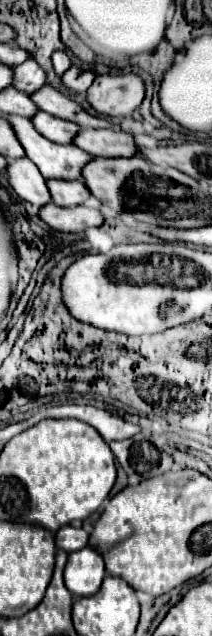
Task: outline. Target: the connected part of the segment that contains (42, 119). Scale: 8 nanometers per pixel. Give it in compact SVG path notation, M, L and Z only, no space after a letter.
M38 111L38 115L32 117L32 123L40 135L44 135L46 139L50 139L54 143L62 143L62 145L72 143L72 139L80 131L80 127L74 125L72 121L58 119L58 117L42 113L42 111Z

